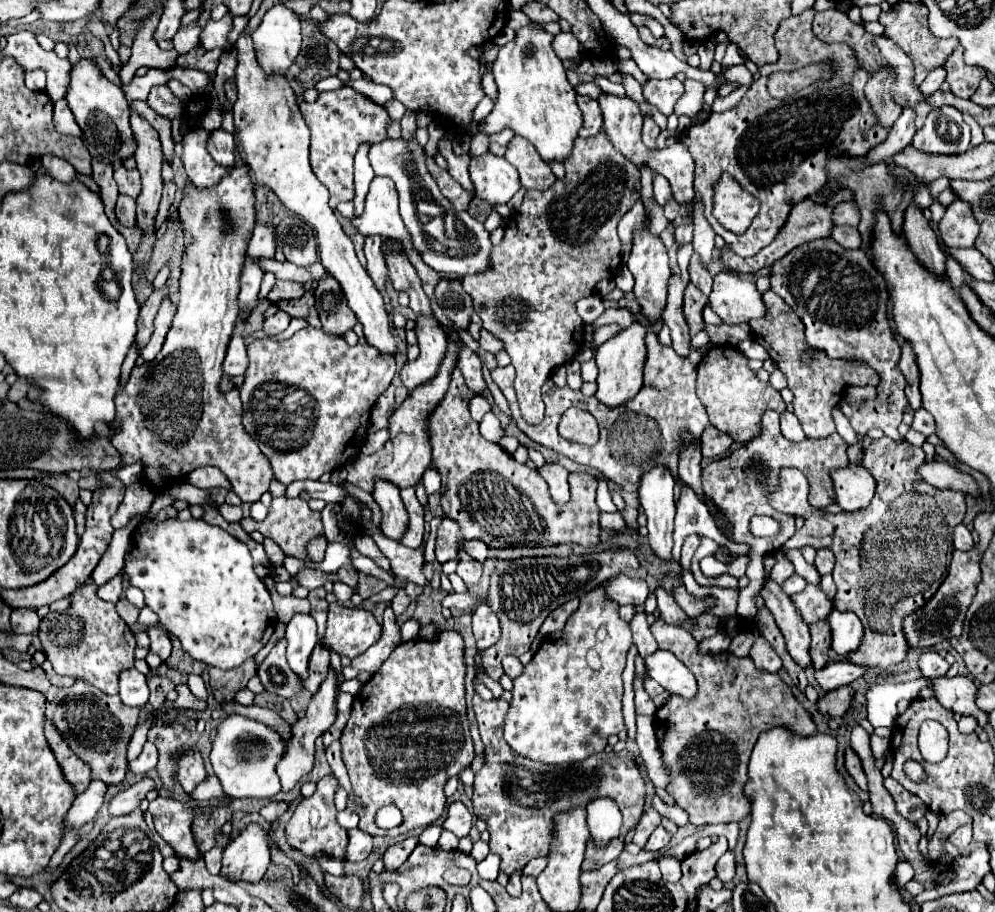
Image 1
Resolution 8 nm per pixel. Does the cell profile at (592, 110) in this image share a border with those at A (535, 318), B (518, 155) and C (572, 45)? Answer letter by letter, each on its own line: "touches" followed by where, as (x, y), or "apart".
A: touches (592, 135)
B: apart
C: apart

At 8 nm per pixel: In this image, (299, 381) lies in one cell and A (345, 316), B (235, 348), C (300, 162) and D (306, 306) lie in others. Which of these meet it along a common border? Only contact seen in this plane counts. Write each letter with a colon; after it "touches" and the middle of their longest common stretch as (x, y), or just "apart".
A: touches (330, 333)
B: touches (247, 359)
C: touches (379, 349)
D: touches (314, 327)

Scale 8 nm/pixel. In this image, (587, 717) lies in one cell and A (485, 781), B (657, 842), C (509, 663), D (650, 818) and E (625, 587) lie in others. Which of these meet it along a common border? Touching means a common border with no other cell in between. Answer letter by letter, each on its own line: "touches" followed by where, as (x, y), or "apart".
A: touches (538, 761)
B: apart
C: touches (519, 674)
D: apart
E: touches (609, 596)

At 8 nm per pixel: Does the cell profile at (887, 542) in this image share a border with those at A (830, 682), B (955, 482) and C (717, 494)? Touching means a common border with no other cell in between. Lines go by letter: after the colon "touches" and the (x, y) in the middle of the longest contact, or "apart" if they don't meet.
A: touches (857, 663)
B: touches (933, 485)
C: touches (773, 492)

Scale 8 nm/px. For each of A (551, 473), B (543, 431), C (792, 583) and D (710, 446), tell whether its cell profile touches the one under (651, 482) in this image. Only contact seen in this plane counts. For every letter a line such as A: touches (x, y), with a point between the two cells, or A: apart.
A: apart
B: touches (651, 468)
C: apart
D: apart

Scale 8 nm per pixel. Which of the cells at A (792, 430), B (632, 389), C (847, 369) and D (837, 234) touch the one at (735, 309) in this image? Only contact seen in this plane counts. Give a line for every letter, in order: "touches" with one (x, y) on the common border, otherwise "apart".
A: apart
B: apart
C: touches (764, 306)
D: apart

